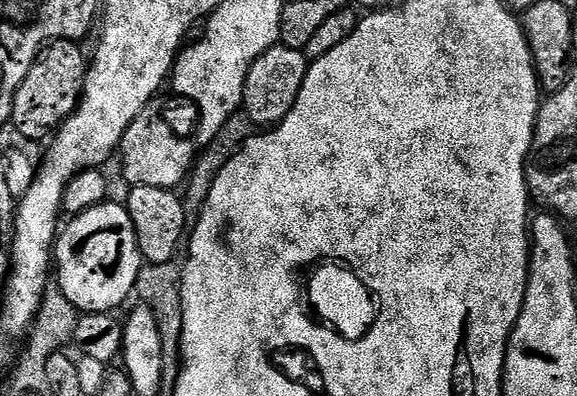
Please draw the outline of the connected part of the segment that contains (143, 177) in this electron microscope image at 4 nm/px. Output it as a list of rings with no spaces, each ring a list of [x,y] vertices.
[[[150,104],[139,112],[139,116],[135,116],[135,120],[131,120],[119,147],[120,158],[121,174],[129,181],[130,187],[176,191],[188,179],[193,168],[195,146],[190,139],[181,138],[171,130],[160,105]]]

